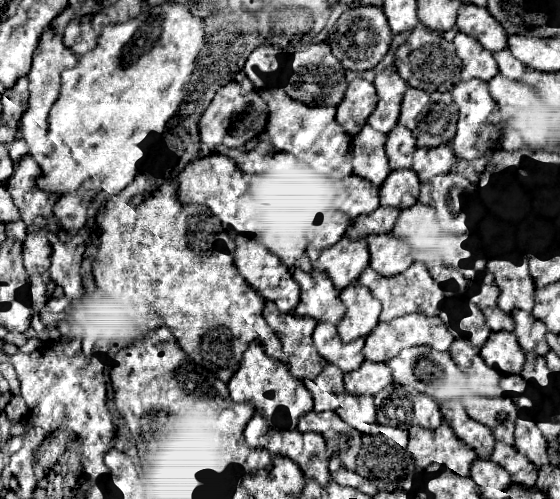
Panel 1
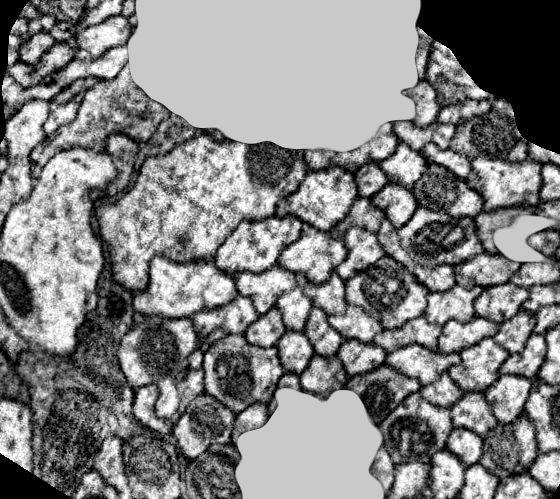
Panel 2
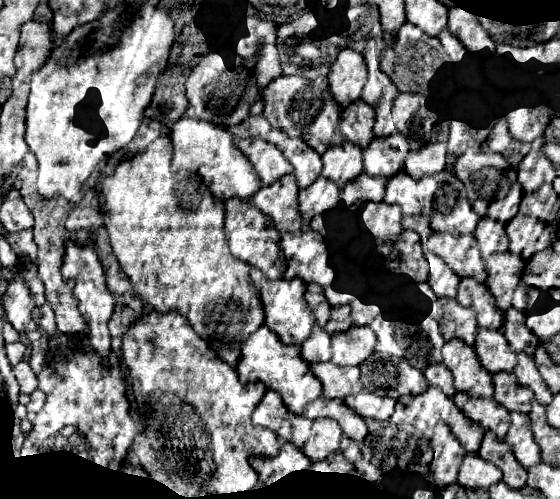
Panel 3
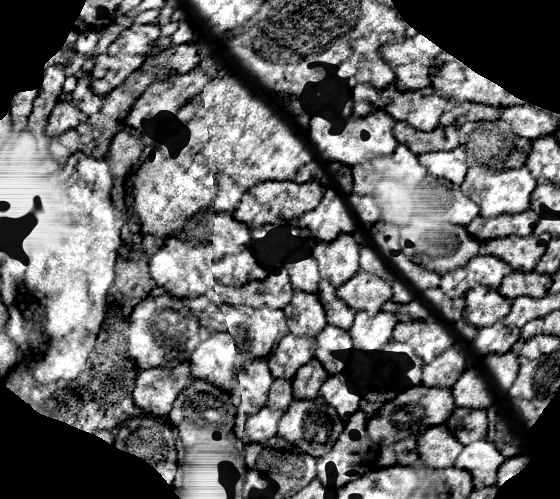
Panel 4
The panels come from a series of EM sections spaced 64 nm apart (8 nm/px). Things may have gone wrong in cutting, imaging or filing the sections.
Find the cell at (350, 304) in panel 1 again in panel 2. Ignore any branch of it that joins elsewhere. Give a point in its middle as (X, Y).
(364, 250)

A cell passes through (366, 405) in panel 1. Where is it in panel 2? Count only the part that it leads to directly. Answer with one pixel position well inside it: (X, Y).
(405, 167)

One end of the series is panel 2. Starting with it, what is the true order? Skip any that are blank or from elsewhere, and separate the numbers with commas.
2, 3, 4, 1

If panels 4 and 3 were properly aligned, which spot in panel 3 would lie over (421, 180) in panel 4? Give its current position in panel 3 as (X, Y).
(362, 384)

